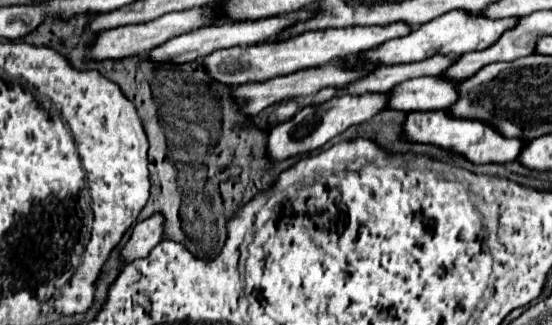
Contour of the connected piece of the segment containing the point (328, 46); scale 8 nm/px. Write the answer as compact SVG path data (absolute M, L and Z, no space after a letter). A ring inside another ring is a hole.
M404 22L386 24L386 26L350 26L350 28L326 28L326 30L308 30L286 40L272 40L254 46L234 46L228 50L212 52L202 62L208 68L210 76L222 84L246 84L246 82L262 82L274 76L284 76L290 72L298 72L304 68L324 66L328 62L336 62L338 58L358 56L364 50L378 48L380 44L410 34L410 26Z

